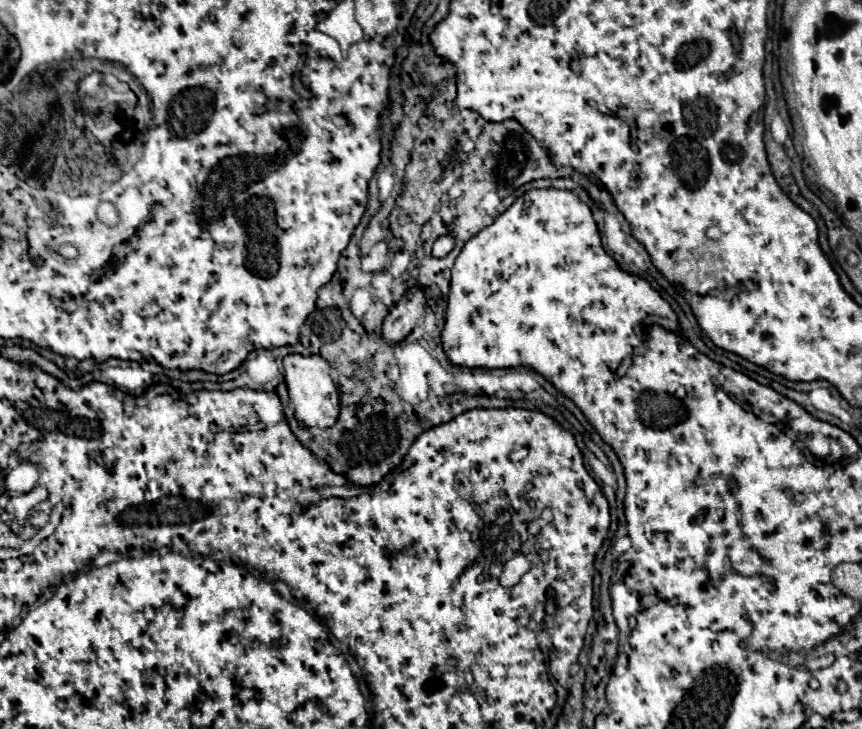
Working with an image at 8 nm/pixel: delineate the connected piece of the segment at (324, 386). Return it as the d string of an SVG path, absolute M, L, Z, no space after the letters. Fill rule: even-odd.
M290 354L284 358L284 374L288 384L288 394L292 404L296 406L296 418L306 428L330 428L340 414L340 394L338 384L332 380L332 368L320 354L300 356Z

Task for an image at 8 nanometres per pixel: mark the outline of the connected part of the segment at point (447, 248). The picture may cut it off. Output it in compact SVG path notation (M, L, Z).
M444 234L444 236L440 236L440 238L434 242L434 250L432 250L432 254L438 256L438 258L442 258L442 256L446 256L446 254L452 252L454 244L456 244L456 242L454 242L454 236Z

